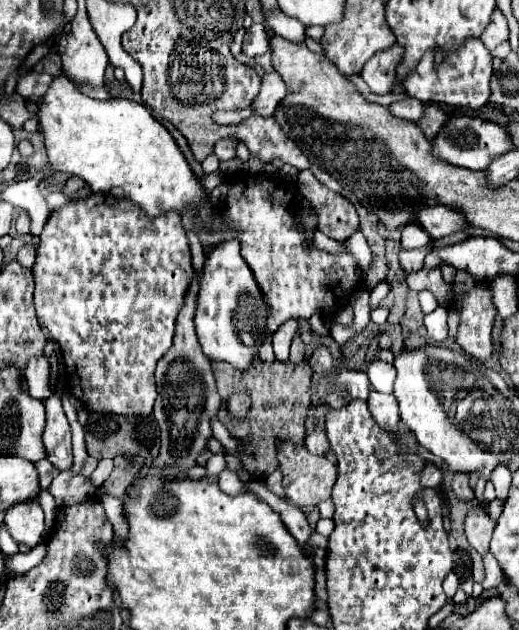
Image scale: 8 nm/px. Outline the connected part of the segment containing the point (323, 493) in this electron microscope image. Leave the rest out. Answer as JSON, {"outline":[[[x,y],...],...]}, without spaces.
{"outline":[[[282,442],[276,452],[278,468],[282,472],[282,486],[286,492],[286,498],[296,506],[318,506],[322,500],[330,498],[332,486],[336,482],[336,466],[324,456],[310,454],[304,446]]]}

